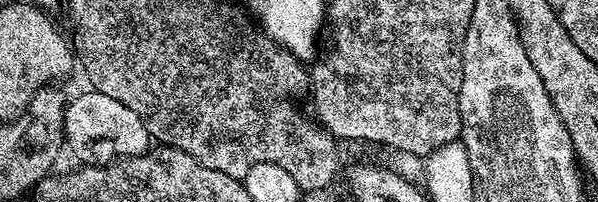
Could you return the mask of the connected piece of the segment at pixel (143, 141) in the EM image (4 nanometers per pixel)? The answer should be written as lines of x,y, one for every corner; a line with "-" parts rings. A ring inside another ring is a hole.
97,91
82,93
66,107
64,141
79,157
79,162
105,163
119,157
135,157
151,148
152,138
148,127
124,103

